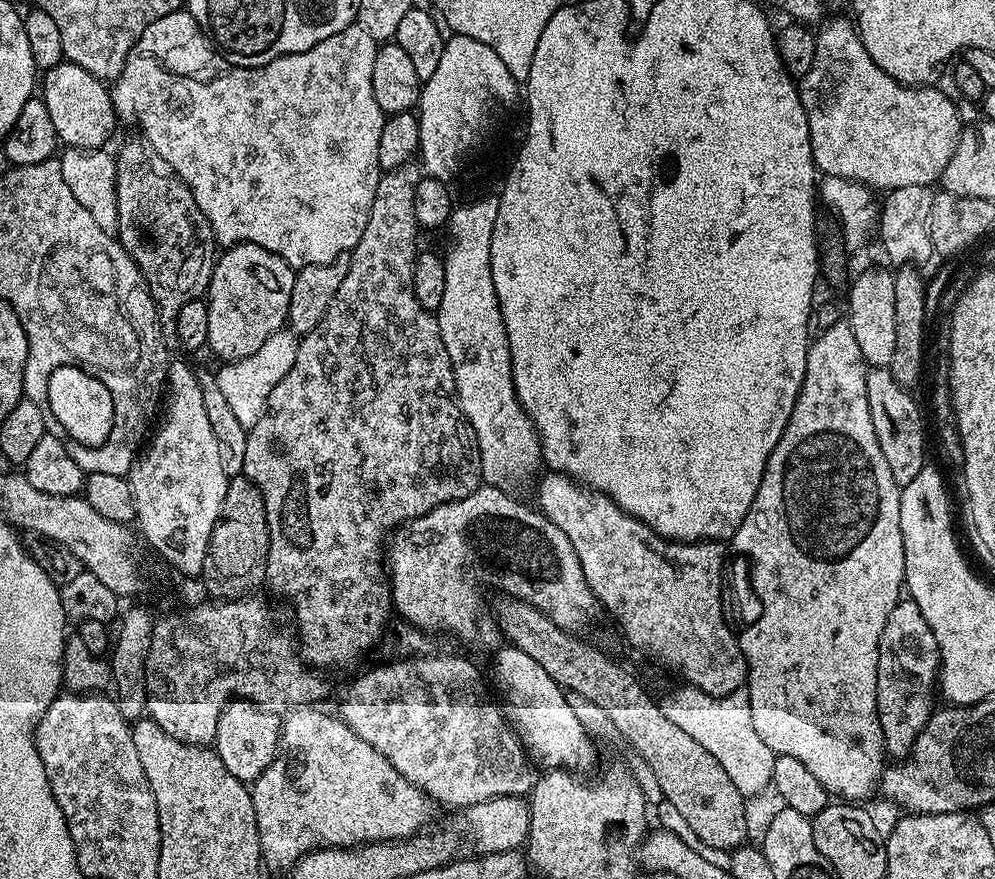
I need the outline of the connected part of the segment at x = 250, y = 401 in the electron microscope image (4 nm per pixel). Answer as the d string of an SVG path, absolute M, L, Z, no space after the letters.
M291 330L275 332L266 338L266 342L262 342L262 346L258 346L258 350L254 350L254 354L225 363L221 367L224 369L216 372L218 386L222 386L222 395L226 397L226 402L230 402L230 410L234 410L234 415L244 428L253 428L258 418L264 416L270 390L274 390L274 386L278 386L278 382L290 374L290 366L294 366L297 343L297 333Z

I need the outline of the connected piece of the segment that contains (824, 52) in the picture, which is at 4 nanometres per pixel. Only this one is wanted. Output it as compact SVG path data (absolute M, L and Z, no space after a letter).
M851 19L832 20L824 29L816 32L816 50L814 52L814 66L804 76L799 77L798 87L800 89L800 101L806 110L806 118L810 126L810 146L812 147L812 157L816 163L817 169L824 176L837 176L853 180L856 184L865 184L867 188L873 190L891 190L902 186L928 186L935 185L939 181L940 175L946 170L946 164L954 154L956 144L960 140L962 125L960 115L956 109L957 101L951 100L946 93L940 89L940 86L909 86L900 84L886 70L882 70L870 58L866 46L862 42L860 33L856 31L855 23Z

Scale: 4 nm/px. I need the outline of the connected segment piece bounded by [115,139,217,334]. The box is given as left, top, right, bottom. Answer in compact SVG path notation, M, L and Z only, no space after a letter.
M139 139L136 140L122 145L120 152L115 153L118 194L116 236L140 267L163 331L172 334L176 331L178 310L182 310L186 302L201 299L208 291L217 258L212 248L216 235L206 214L198 210L198 202L194 202L194 194L184 181L177 180L172 174L163 176L150 159L149 149Z

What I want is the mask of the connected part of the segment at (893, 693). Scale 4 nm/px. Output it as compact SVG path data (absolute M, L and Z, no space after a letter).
M910 598L894 606L882 630L878 650L878 718L884 735L884 751L892 758L907 758L914 742L932 716L932 695L938 692L940 651L938 642L918 606Z

